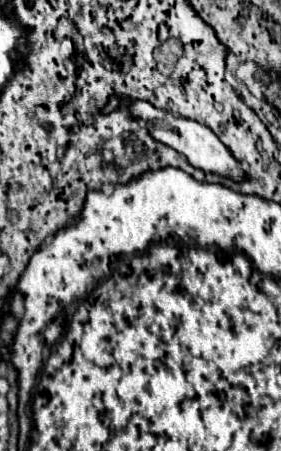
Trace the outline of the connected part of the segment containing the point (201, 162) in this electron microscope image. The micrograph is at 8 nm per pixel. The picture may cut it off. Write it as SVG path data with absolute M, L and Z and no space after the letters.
M111 96L107 100L107 104L101 108L101 112L103 114L111 114L115 110L127 110L133 118L143 120L147 124L149 134L155 140L159 140L165 146L171 146L173 150L177 150L179 154L183 154L191 166L195 166L199 170L205 170L205 172L215 172L215 174L221 174L221 176L229 176L233 180L245 178L239 162L233 158L233 154L221 144L221 140L207 126L203 126L203 124L199 124L195 120L183 118L183 116L175 116L175 114L171 114L167 110L155 108L151 102L141 100L141 98L119 98L119 96Z

